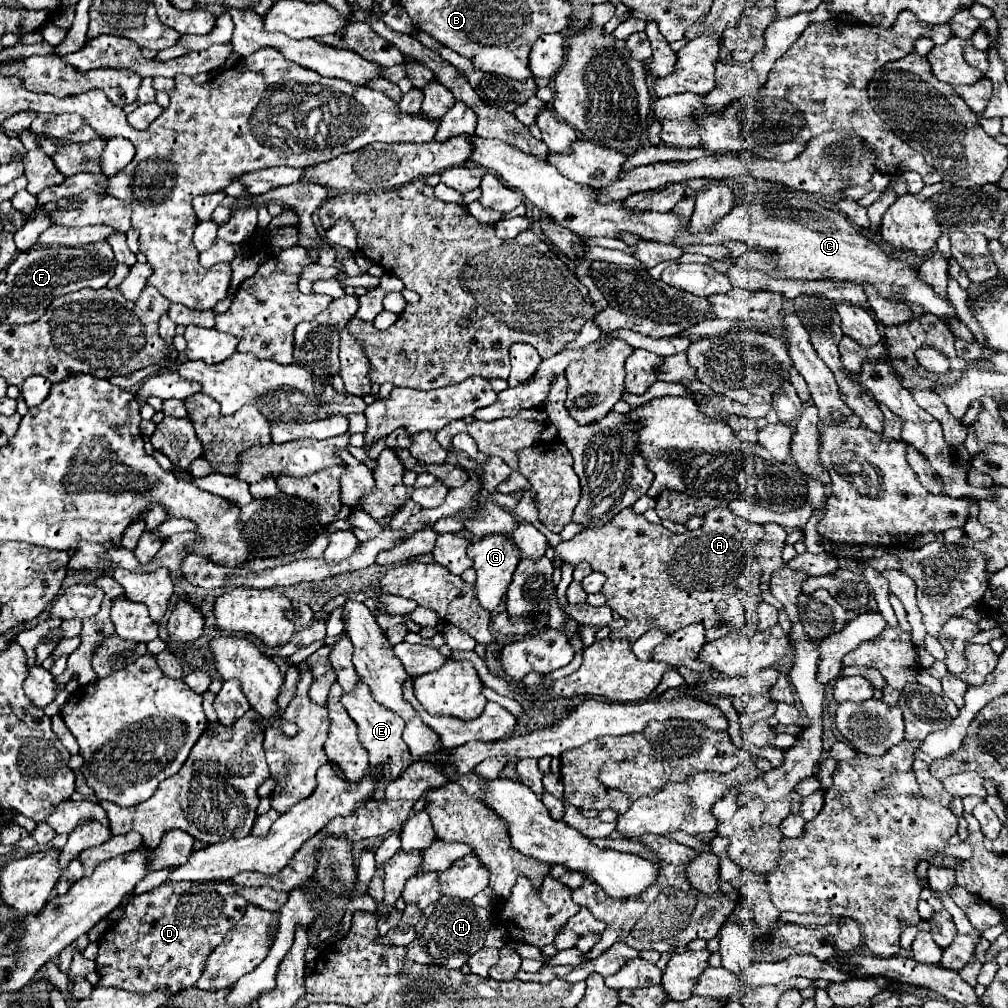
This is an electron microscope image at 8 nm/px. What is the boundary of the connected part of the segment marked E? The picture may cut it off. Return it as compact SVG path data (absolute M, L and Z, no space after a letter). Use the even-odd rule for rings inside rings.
M362 680L358 682L356 690L342 696L342 704L348 710L350 718L356 722L360 742L364 744L364 748L368 750L368 756L370 756L370 766L376 770L376 772L372 772L372 776L376 776L376 780L378 780L374 794L384 792L386 782L396 780L414 762L412 756L408 756L408 746L402 740L404 720L400 720L400 716L396 716L392 710L376 704L376 700L372 700L372 696L368 692L368 686Z

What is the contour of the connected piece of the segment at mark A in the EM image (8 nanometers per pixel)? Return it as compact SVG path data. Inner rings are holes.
M624 508L604 528L582 530L572 540L560 542L556 546L556 556L560 556L562 562L570 562L574 566L586 560L592 566L592 570L602 572L606 576L606 582L602 586L606 604L622 618L626 618L626 626L612 630L610 638L626 638L630 642L636 642L642 634L646 634L652 628L660 628L666 630L666 634L672 634L682 626L694 622L704 626L706 642L724 638L730 632L742 632L744 636L748 632L748 636L752 636L758 624L756 610L762 602L762 568L755 556L755 547L764 536L764 528L760 524L754 526L756 528L750 528L748 520L742 520L728 508L714 508L706 512L706 516L702 516L702 526L698 530L690 530L676 536L664 526L648 522L642 514L636 514L632 508Z

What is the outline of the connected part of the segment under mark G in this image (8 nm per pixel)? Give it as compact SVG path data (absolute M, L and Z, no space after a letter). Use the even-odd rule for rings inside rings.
M494 534L494 536L484 536L484 538L476 540L476 542L472 542L470 548L468 548L468 556L474 560L474 570L478 574L478 580L474 584L476 600L484 610L492 612L492 610L498 608L498 604L502 602L502 598L506 594L508 584L512 582L514 570L516 570L516 566L520 562L520 550L512 544L510 536Z

